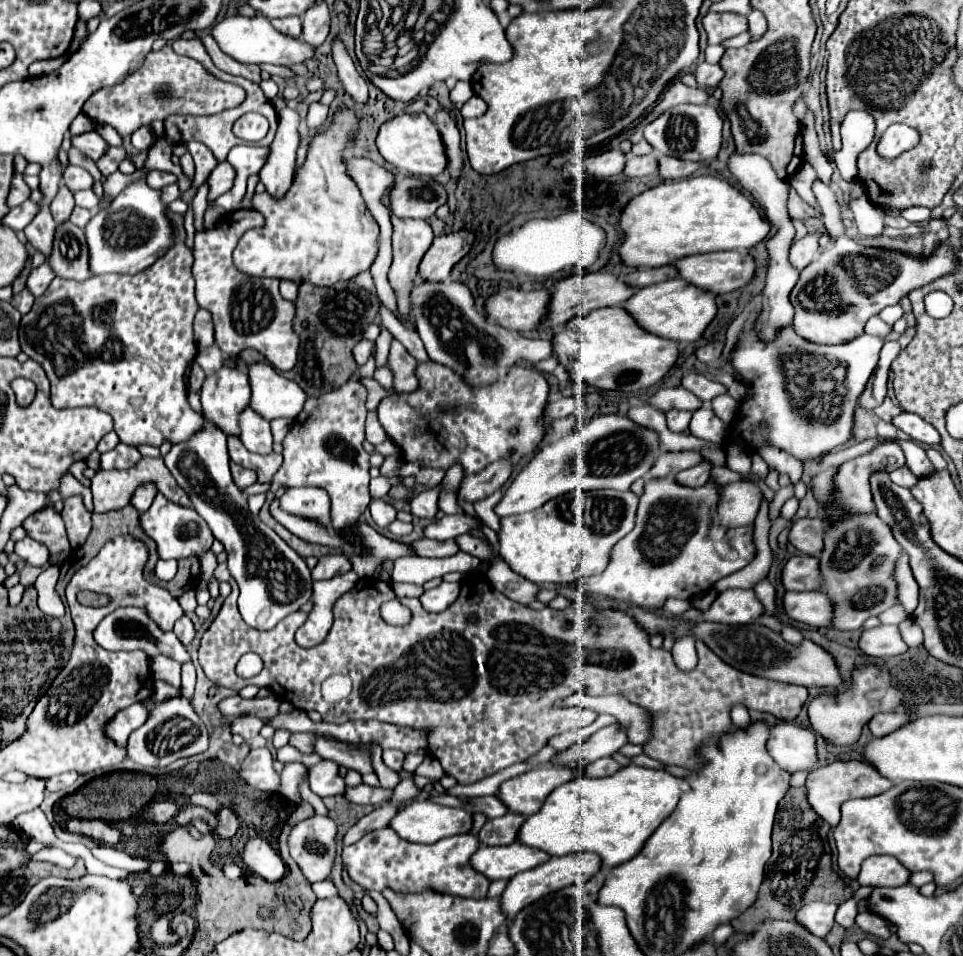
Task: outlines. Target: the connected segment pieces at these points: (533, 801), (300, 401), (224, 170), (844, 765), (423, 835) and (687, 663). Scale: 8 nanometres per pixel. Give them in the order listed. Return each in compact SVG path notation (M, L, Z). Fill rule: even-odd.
M533 768L525 774L505 780L499 786L497 798L507 806L509 812L531 816L543 806L543 800L551 794L553 788L561 786L563 782L569 782L569 778L573 778L575 774L581 774L581 768Z
M255 362L247 368L253 390L251 408L265 420L295 418L305 404L307 394L289 378L279 374L271 364Z
M221 162L213 168L213 172L209 174L207 182L209 182L209 202L213 202L215 198L219 198L221 194L229 192L235 180L235 170L233 166L229 166L229 162Z
M847 760L847 762L833 762L829 766L823 766L823 768L817 768L817 770L811 770L809 776L807 776L807 782L805 782L805 788L807 788L807 800L811 804L811 808L831 826L835 826L839 822L839 806L845 802L845 800L851 800L851 798L869 798L869 796L875 796L875 794L881 794L889 788L889 782L887 778L879 776L879 772L867 764L867 762L859 762L859 760Z
M413 800L397 810L389 822L389 828L393 828L399 838L407 842L433 844L441 838L469 832L471 824L473 816L465 808L449 808L429 800Z
M687 634L681 636L679 640L675 640L673 648L671 648L671 654L673 654L673 660L677 664L679 670L693 670L698 663L698 655L695 648L695 640L693 634Z

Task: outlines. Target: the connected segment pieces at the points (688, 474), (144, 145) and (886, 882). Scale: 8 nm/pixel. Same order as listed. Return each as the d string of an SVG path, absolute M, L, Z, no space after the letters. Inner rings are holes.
M709 462L697 464L697 466L689 468L689 470L679 472L679 474L675 476L675 480L677 480L677 484L681 484L681 486L699 488L699 486L703 486L703 484L707 484L707 482L709 482L709 468L711 468L711 464L709 464Z
M141 126L139 130L135 130L131 136L131 142L139 152L147 152L155 144L155 136L153 136L151 126Z
M871 856L863 862L857 882L861 886L905 886L909 884L911 870L907 870L893 856Z

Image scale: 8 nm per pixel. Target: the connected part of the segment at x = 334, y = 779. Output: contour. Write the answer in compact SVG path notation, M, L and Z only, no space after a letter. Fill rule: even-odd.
M323 760L317 766L313 766L309 770L309 788L321 798L339 796L345 788L343 778L339 776L339 766L329 760Z

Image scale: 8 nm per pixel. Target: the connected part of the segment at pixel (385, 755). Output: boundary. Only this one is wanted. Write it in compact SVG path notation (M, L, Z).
M385 749L382 753L382 759L384 763L396 772L402 771L404 758L405 754L400 750Z

